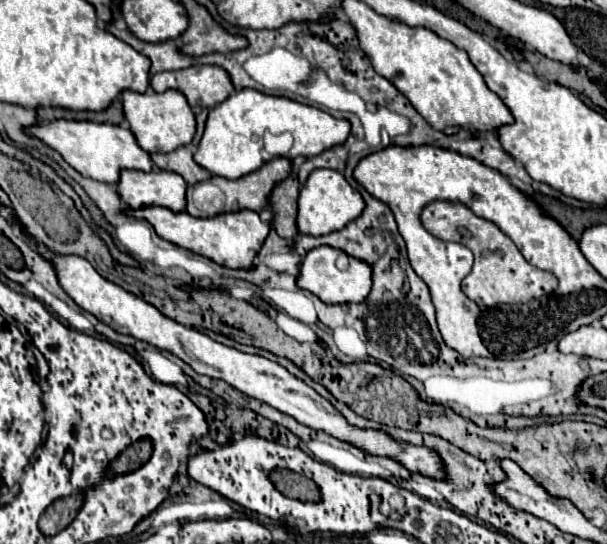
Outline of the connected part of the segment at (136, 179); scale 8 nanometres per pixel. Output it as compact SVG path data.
M122 170L116 190L120 200L134 210L140 206L162 206L172 212L182 212L186 206L186 182L176 172Z

